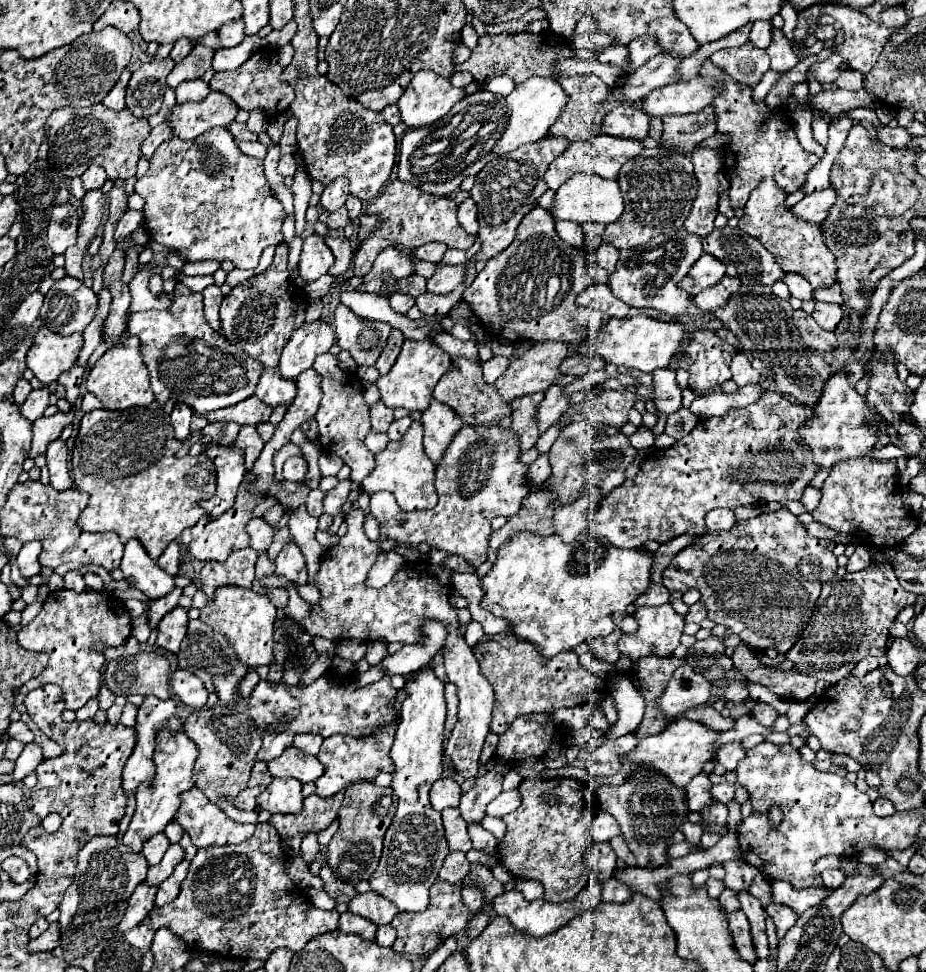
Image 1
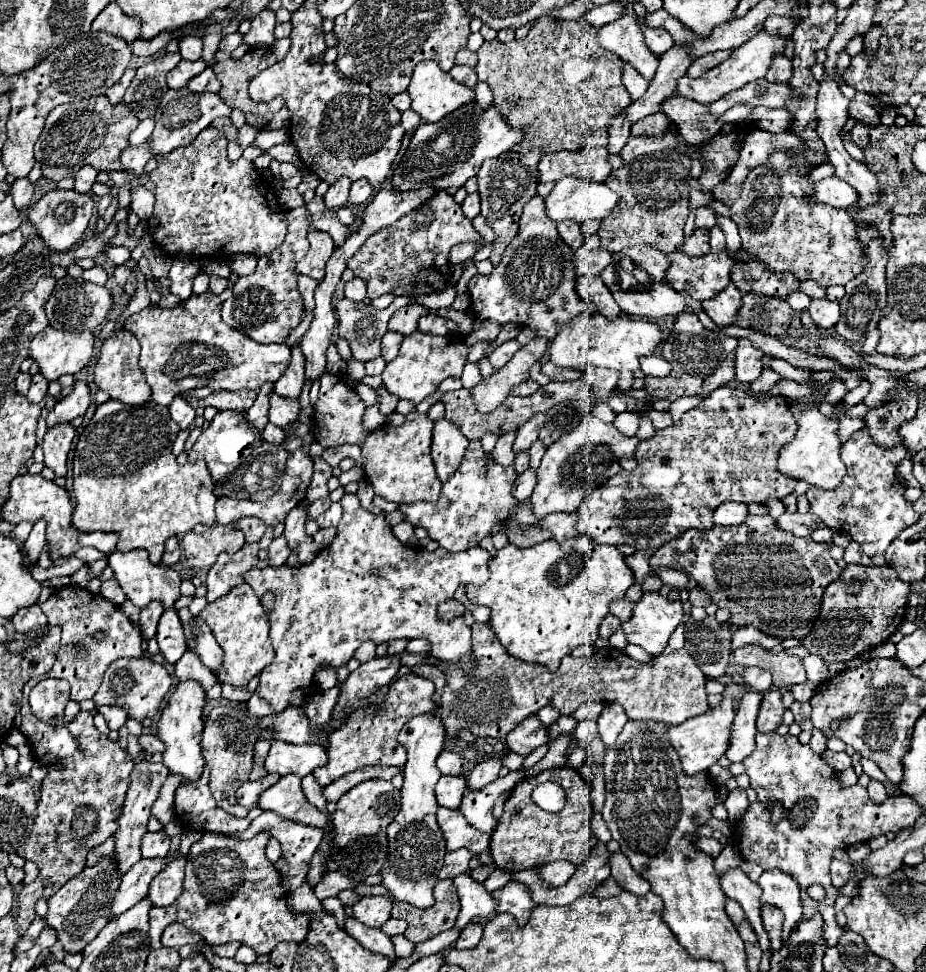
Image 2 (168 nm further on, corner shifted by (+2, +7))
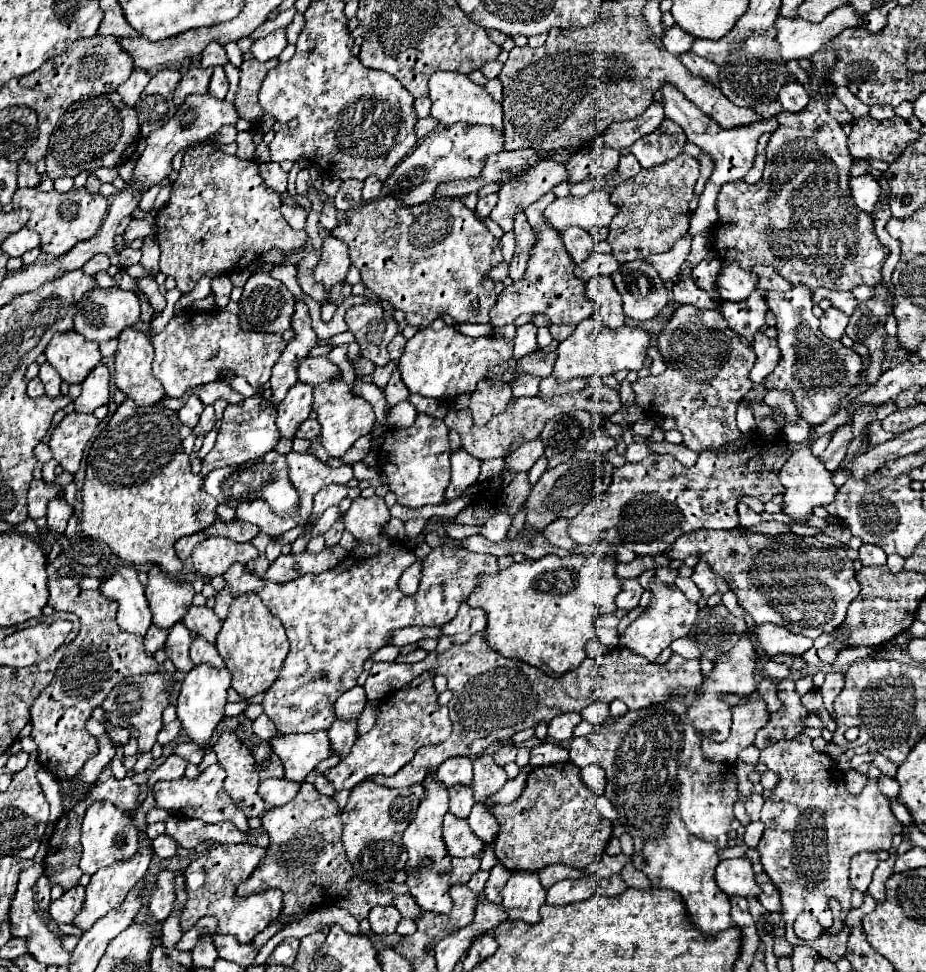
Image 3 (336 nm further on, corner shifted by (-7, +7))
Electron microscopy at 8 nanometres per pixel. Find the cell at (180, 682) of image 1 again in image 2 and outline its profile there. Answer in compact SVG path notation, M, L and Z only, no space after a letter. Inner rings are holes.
M185 651L183 657L175 663L175 677L179 681L193 679L193 681L201 683L203 691L209 691L217 681L217 677L203 663L199 663L199 659L197 659L197 655L193 655L193 651Z

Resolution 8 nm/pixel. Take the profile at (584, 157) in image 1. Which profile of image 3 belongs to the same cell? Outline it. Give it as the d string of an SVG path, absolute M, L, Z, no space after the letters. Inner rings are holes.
M550 159L542 161L538 163L538 167L532 167L520 177L514 177L502 185L498 193L500 201L490 213L490 217L502 227L502 231L512 231L514 215L518 213L518 209L524 211L538 197L552 191L552 187L556 187L562 181L566 181L564 165L550 163Z

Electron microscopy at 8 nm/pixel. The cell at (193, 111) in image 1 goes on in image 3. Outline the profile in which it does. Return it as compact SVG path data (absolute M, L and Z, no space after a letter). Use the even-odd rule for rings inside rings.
M190 95L190 99L186 99L186 103L176 111L176 115L166 125L162 125L158 131L146 137L146 149L136 161L132 179L126 181L126 189L142 187L140 193L148 191L156 183L160 183L164 177L168 177L168 173L172 171L172 159L178 151L186 149L196 141L210 139L222 125L228 125L228 123L234 125L236 121L238 121L238 113L228 101L214 99L212 95Z

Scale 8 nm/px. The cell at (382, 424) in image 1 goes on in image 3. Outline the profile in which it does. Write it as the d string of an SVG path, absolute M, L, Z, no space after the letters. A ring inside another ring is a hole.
M394 369L394 373L392 373L390 381L388 381L388 387L386 387L384 395L386 395L388 407L394 407L398 401L408 399L408 395L410 395L410 393L408 393L406 385L402 383L402 377L400 377L400 371L398 371L398 369Z

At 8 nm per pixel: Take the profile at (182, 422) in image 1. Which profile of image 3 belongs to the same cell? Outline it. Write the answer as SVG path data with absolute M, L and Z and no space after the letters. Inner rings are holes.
M190 395L190 399L186 401L186 405L178 411L178 419L180 419L184 425L188 425L188 427L196 427L196 425L198 425L198 419L200 419L200 415L202 415L202 409L204 409L202 401L200 401L198 397Z

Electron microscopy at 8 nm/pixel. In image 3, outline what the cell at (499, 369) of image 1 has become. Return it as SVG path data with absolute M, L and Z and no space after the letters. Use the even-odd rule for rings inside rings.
M526 323L526 325L522 325L522 327L516 329L514 359L522 359L524 355L528 355L528 353L532 353L532 351L538 349L536 331L538 331L538 327L534 323Z

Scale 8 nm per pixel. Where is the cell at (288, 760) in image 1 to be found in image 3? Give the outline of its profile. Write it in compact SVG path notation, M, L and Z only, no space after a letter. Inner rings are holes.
M316 731L306 735L280 735L270 739L272 749L280 757L286 769L286 779L302 783L302 779L324 761L330 751L328 731Z

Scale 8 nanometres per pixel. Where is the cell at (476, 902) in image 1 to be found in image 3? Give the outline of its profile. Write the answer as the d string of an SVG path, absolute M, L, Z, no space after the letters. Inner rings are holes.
M501 863L495 865L491 871L488 881L486 881L486 889L484 895L486 899L490 899L490 903L501 903L502 898L500 892L511 875L511 871L506 869Z

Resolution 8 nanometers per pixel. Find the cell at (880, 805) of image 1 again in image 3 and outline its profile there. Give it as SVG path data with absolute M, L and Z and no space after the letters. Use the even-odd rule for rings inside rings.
M880 775L878 777L878 787L880 791L888 797L888 799L896 799L898 797L898 791L900 791L900 785L894 777L886 777L886 775Z

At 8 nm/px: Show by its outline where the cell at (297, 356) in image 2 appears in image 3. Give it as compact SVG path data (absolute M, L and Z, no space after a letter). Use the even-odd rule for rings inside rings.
M298 381L290 387L284 401L278 405L276 425L280 429L282 439L294 439L300 423L308 419L312 411L312 387L308 383Z

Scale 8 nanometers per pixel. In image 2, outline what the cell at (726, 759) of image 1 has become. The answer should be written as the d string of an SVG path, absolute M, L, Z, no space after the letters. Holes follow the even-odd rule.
M747 691L739 703L733 727L731 727L731 739L729 739L729 747L725 751L725 757L729 761L743 761L755 747L755 719L757 719L757 711L761 705L763 693L757 691Z

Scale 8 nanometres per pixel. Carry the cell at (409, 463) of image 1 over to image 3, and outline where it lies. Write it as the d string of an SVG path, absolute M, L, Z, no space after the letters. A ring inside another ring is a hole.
M420 413L414 425L390 429L380 451L380 469L390 479L390 491L396 493L400 505L416 509L422 505L444 503L444 491L450 483L450 445L444 421Z

